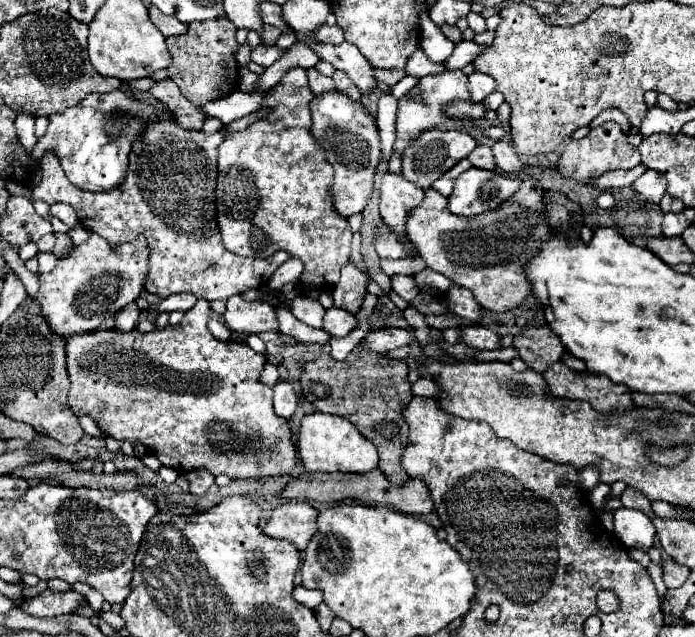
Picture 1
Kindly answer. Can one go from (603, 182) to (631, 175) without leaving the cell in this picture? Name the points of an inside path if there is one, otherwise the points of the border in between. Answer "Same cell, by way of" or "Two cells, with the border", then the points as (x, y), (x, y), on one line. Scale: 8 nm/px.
Same cell, by way of (622, 181)

